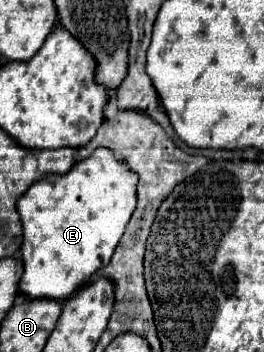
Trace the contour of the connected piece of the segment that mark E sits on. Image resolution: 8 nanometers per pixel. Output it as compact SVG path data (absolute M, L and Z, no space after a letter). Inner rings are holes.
M97 147L91 157L75 163L63 175L49 173L47 177L35 181L17 201L17 211L23 223L21 259L25 265L19 291L31 299L47 297L61 301L67 299L81 283L85 283L99 267L107 265L137 207L137 183L137 173L131 171L125 161L115 159L107 147Z

